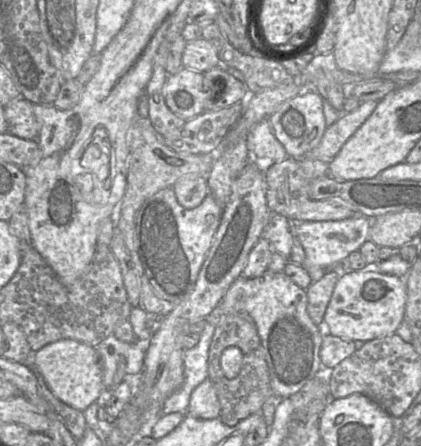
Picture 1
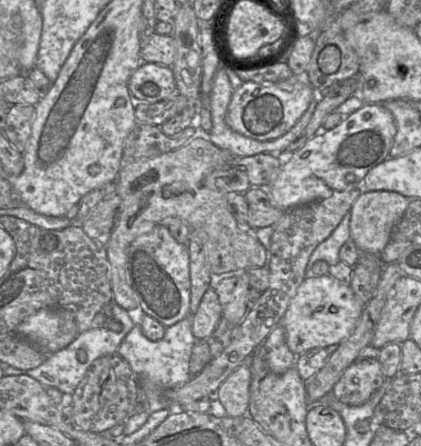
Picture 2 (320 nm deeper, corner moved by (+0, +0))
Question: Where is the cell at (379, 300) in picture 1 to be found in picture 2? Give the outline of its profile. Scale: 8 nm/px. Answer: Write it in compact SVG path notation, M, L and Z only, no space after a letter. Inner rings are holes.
M328 274L313 276L303 280L279 325L285 329L289 350L299 356L310 349L338 345L348 338L355 329L364 306L350 285L342 284Z

